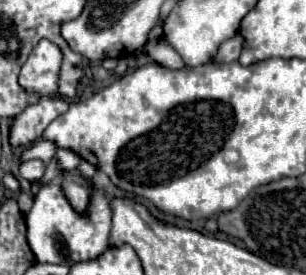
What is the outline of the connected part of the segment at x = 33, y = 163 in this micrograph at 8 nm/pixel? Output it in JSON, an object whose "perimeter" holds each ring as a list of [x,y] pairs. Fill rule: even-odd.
{"perimeter":[[[27,160],[27,162],[21,164],[21,170],[19,172],[29,182],[35,182],[35,180],[41,180],[41,176],[45,172],[45,164],[41,160]]]}

